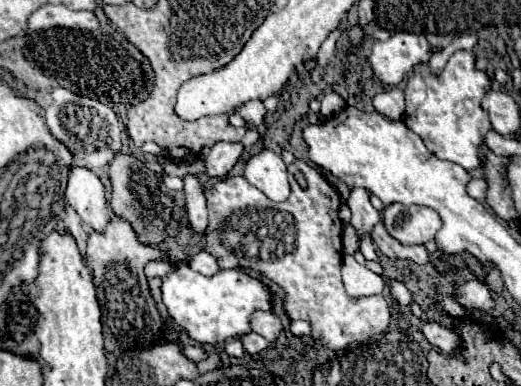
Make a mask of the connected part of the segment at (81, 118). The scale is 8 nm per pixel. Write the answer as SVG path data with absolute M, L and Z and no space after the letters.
M63 87L53 89L51 101L43 107L43 117L45 117L47 129L51 129L51 135L57 141L63 141L67 149L71 149L71 155L79 165L85 165L89 169L105 167L121 149L123 123L117 119L117 115L109 105L97 99L75 95Z

